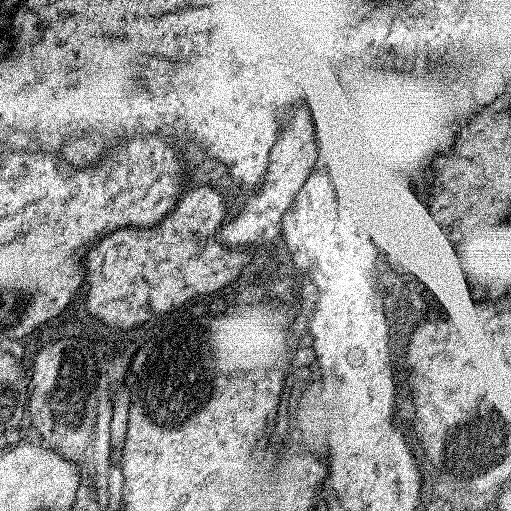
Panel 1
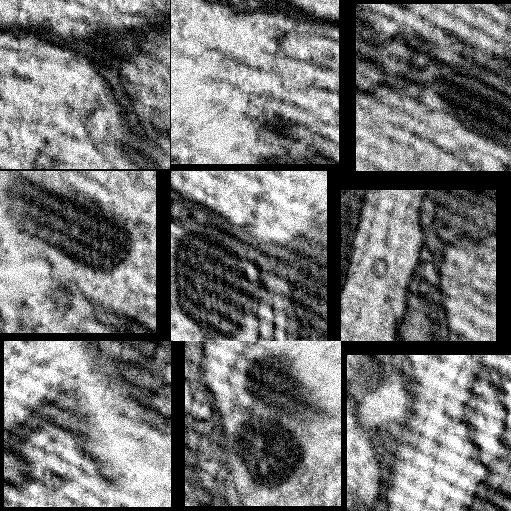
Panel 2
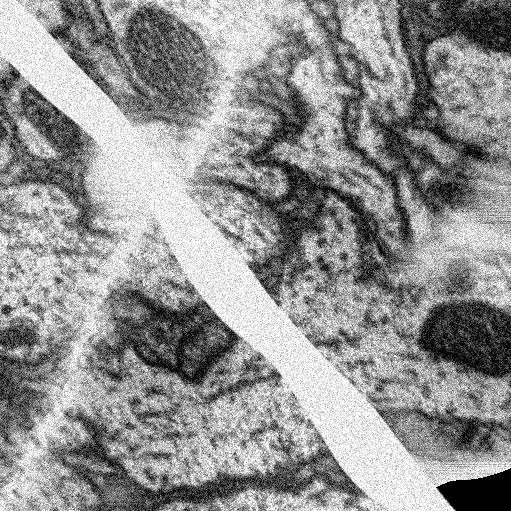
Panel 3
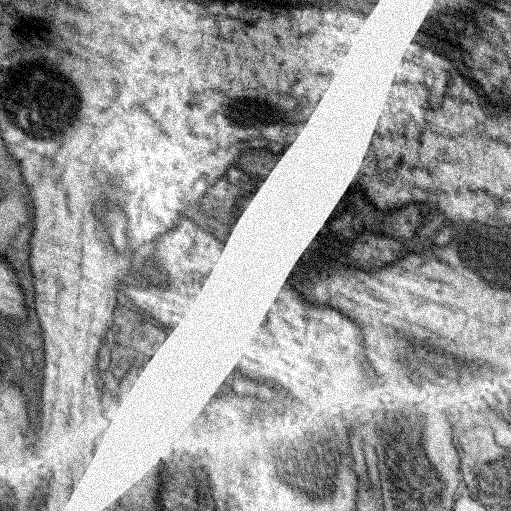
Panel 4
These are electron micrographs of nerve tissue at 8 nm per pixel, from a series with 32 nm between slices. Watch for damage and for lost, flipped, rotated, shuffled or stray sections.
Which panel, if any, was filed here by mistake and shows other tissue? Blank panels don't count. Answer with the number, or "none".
none

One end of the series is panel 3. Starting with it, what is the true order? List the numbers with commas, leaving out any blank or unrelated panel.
3, 1, 2, 4

